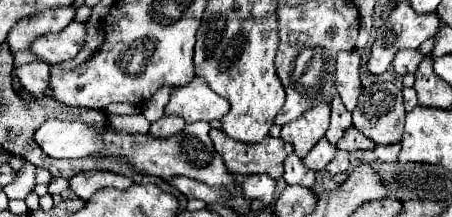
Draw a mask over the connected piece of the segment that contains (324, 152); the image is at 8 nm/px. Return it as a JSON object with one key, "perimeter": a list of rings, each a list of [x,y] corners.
{"perimeter":[[[324,137],[312,147],[312,151],[302,159],[302,163],[308,167],[308,169],[314,169],[314,171],[320,171],[324,169],[332,159],[334,159],[334,153],[336,153],[336,147],[332,147]]]}

